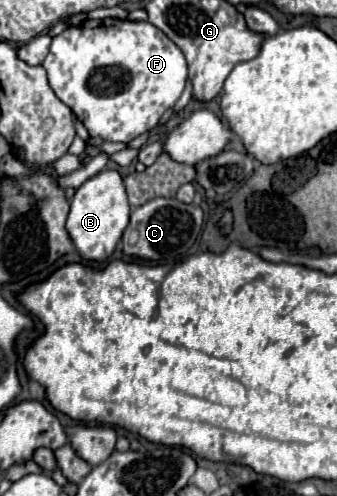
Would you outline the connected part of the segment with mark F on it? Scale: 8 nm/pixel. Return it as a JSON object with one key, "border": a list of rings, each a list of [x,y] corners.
{"border":[[[104,19],[94,25],[82,23],[76,27],[68,27],[52,39],[50,53],[44,59],[42,67],[48,73],[48,81],[56,97],[72,109],[72,113],[84,123],[92,137],[124,143],[136,139],[144,131],[154,129],[164,111],[174,107],[188,79],[186,59],[182,51],[150,21],[130,19]]]}

